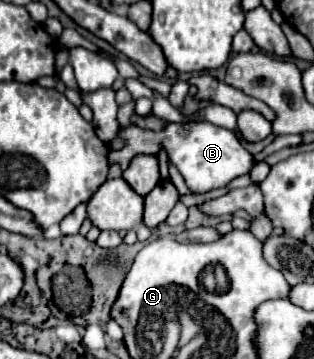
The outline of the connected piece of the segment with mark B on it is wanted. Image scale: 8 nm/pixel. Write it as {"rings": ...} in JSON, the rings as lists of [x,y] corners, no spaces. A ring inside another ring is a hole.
{"rings":[[[196,121],[196,123],[184,125],[184,127],[178,123],[170,123],[164,131],[158,131],[158,133],[130,125],[128,129],[120,129],[118,135],[126,141],[126,147],[120,151],[110,151],[110,155],[108,155],[110,163],[120,163],[122,169],[126,169],[134,155],[138,155],[138,153],[158,155],[160,147],[164,147],[168,151],[168,161],[180,169],[180,173],[192,193],[206,193],[206,191],[224,187],[232,179],[246,175],[254,165],[254,155],[248,149],[244,149],[244,145],[238,141],[234,131],[216,127],[208,121]]]}

